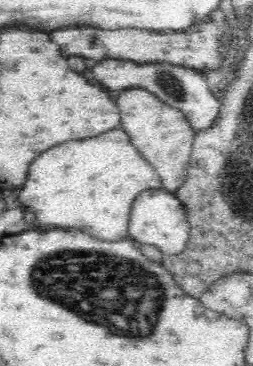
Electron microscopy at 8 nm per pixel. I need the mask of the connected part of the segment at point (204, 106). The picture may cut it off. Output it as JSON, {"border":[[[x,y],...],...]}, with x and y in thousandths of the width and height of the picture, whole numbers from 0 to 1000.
{"border":[[[415,161],[383,172],[360,194],[375,205],[375,221],[431,249],[494,249],[494,243],[534,243],[534,238],[581,243],[625,276],[731,311],[735,331],[771,363],[834,352],[866,320],[874,273],[850,268],[830,249],[826,221],[775,189],[763,194],[731,183],[652,183],[652,172],[621,183],[589,183],[589,178],[542,183],[534,172],[462,172],[447,161]]]}

